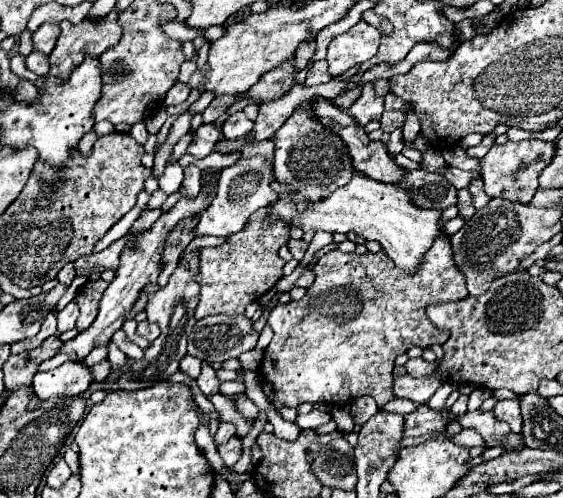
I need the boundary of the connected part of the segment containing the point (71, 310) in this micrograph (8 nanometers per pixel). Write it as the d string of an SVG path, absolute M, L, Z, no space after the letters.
M71 300L61 312L57 312L57 320L59 320L59 328L57 328L57 336L63 334L65 330L75 328L75 320L79 318L79 306L75 306L75 300Z

